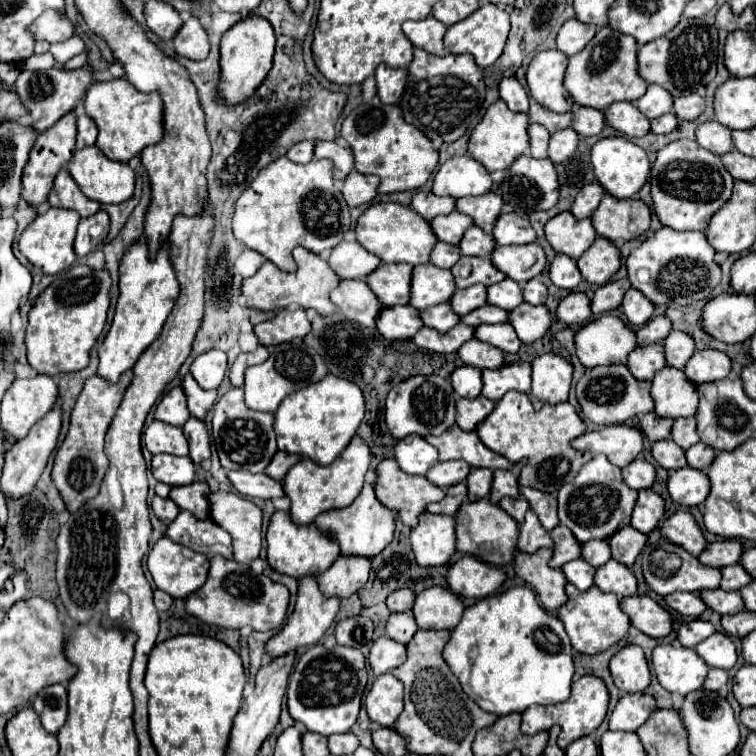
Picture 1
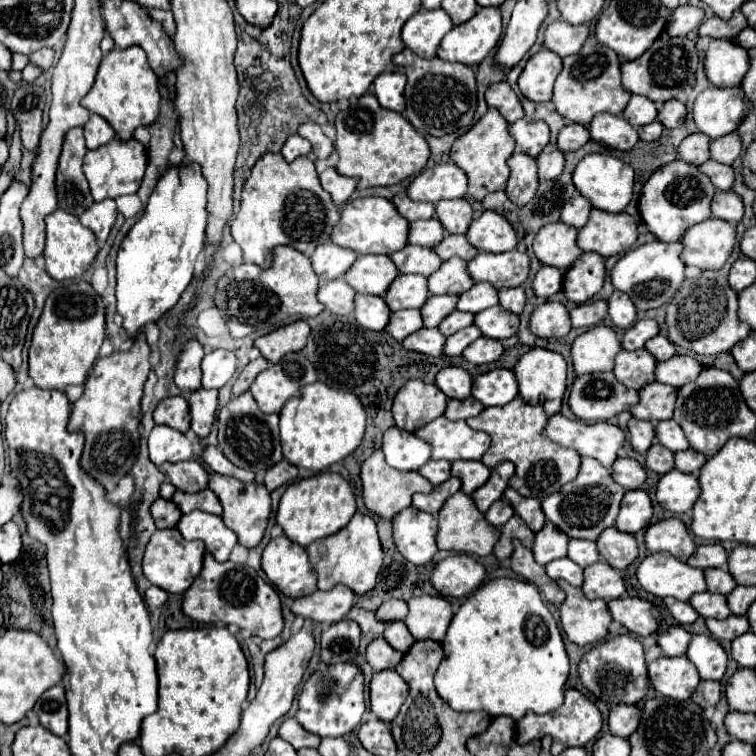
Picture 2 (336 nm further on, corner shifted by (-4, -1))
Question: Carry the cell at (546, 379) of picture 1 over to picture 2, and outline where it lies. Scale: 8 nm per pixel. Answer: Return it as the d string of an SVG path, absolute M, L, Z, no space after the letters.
M536 346L516 362L514 374L524 402L536 404L544 398L542 406L548 416L560 412L566 392L566 360L562 354Z

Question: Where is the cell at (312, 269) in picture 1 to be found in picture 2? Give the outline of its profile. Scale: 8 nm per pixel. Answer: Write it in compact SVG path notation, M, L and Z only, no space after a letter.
M276 246L272 254L272 266L260 268L256 264L240 264L232 272L224 274L216 284L214 304L222 312L230 336L244 338L252 332L270 332L278 320L286 316L318 316L324 306L316 300L318 276L314 274L310 260L290 246Z

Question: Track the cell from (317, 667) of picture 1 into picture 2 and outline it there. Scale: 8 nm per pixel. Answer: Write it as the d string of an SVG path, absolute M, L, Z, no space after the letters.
M354 664L326 666L322 672L314 672L304 682L300 698L298 698L296 718L304 730L318 734L320 738L346 736L360 724L362 714L366 710L362 690L364 690L364 676L358 666Z

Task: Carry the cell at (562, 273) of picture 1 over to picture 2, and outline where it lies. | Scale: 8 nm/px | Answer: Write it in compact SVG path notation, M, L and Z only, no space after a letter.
M542 266L532 280L532 292L542 298L550 298L562 288L562 270L552 266Z

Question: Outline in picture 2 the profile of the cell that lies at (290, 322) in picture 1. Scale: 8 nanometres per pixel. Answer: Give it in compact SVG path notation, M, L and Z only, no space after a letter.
M298 320L258 338L254 344L270 364L276 364L284 354L302 350L306 346L308 334L310 326L304 320Z

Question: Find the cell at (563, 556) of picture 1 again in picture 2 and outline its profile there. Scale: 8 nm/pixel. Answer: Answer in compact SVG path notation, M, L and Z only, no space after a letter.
M546 522L544 528L536 532L532 554L538 564L546 566L556 558L566 556L566 550L568 550L568 536L564 536L564 532L560 532L552 522Z

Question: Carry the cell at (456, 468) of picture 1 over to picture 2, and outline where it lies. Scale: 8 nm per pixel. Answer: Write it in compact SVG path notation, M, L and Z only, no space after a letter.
M428 460L418 470L426 480L430 480L432 486L440 486L450 478L450 462L448 460Z

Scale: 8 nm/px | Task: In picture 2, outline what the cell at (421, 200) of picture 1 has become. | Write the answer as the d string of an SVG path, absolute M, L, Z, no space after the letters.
M404 192L396 194L392 198L392 204L396 206L398 214L402 218L406 218L408 222L418 220L418 218L432 218L434 216L434 204L430 204L430 202L414 202Z

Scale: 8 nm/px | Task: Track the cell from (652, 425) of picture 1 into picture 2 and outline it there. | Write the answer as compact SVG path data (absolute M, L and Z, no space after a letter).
M630 418L628 420L628 432L630 432L630 444L636 452L646 452L652 446L654 440L654 426L652 422L644 422L644 420L636 420Z

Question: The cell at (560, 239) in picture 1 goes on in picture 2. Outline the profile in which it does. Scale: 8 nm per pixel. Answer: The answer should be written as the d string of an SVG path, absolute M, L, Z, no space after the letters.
M564 222L546 224L534 238L532 248L536 258L546 266L568 270L582 254L582 250L576 246L576 234L578 230Z

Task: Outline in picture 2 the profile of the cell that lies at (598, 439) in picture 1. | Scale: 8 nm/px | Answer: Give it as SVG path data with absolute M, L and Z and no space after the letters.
M562 414L548 418L544 436L560 446L574 448L580 456L596 458L606 468L612 466L618 448L622 448L626 440L624 432L610 422L586 424L580 420L568 420Z

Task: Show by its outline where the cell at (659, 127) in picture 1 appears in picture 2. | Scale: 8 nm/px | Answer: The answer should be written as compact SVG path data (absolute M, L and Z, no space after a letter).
M654 120L654 122L646 124L646 126L636 128L636 130L638 130L640 140L644 140L644 142L654 142L654 140L658 140L658 138L660 138L662 128L664 128L664 126L660 126L660 122L658 122L658 120Z

